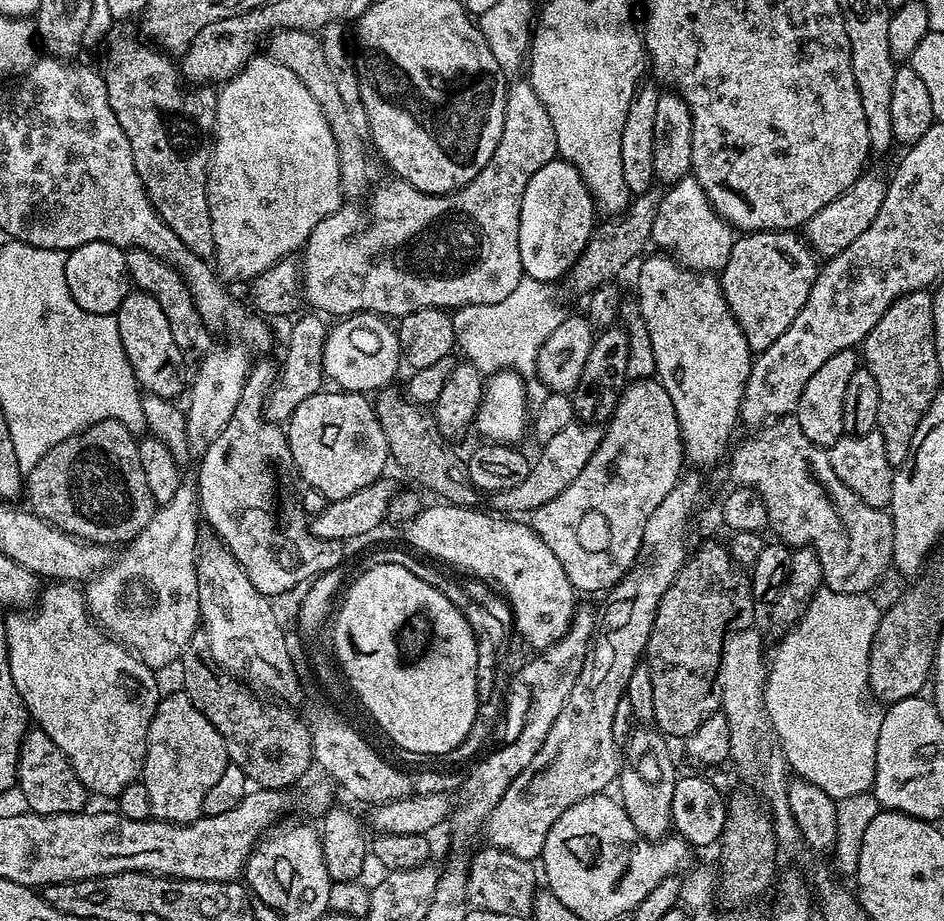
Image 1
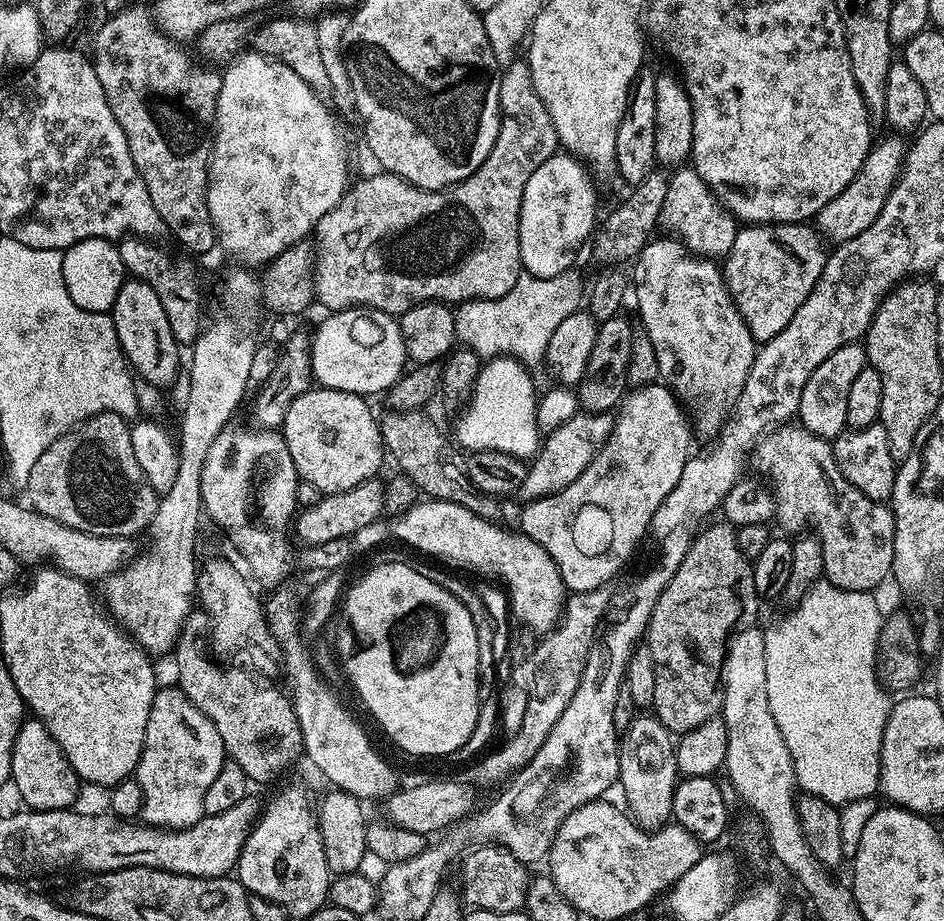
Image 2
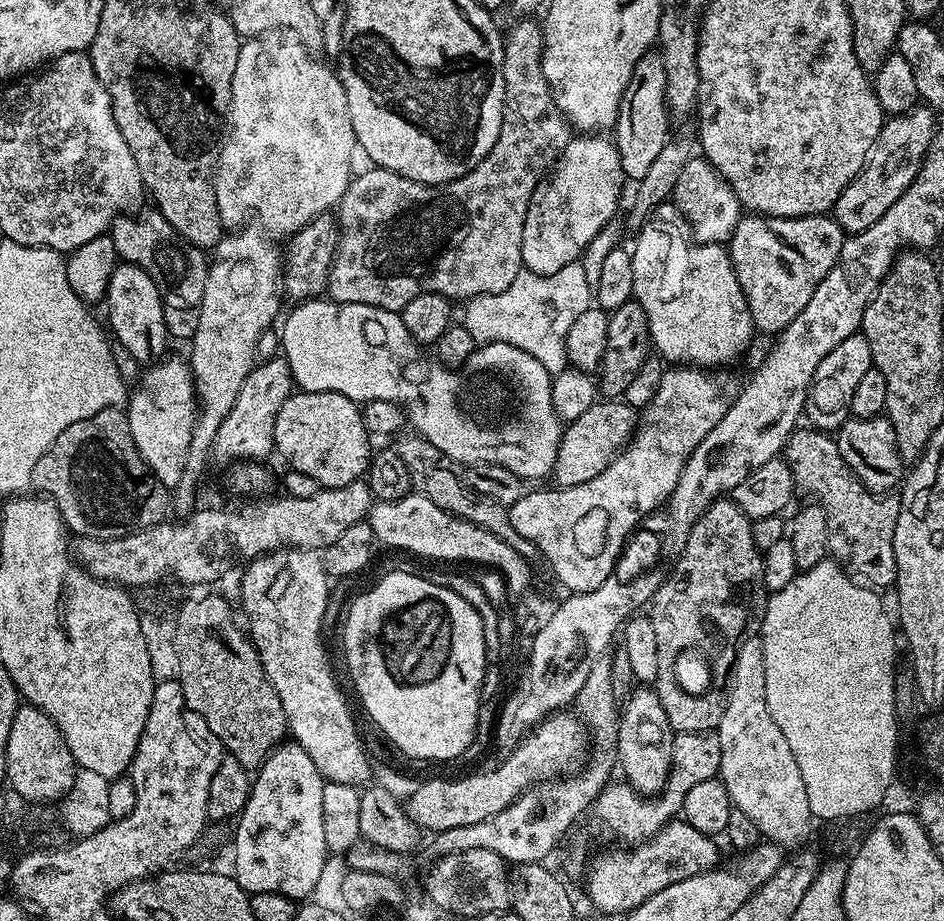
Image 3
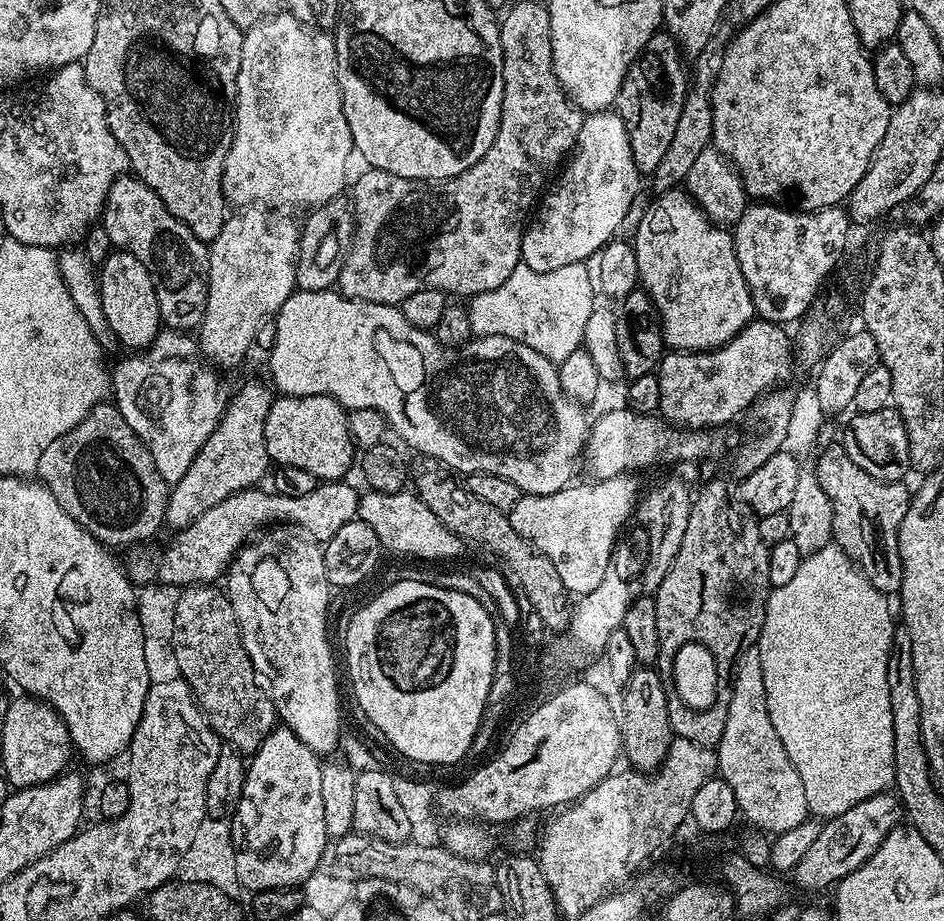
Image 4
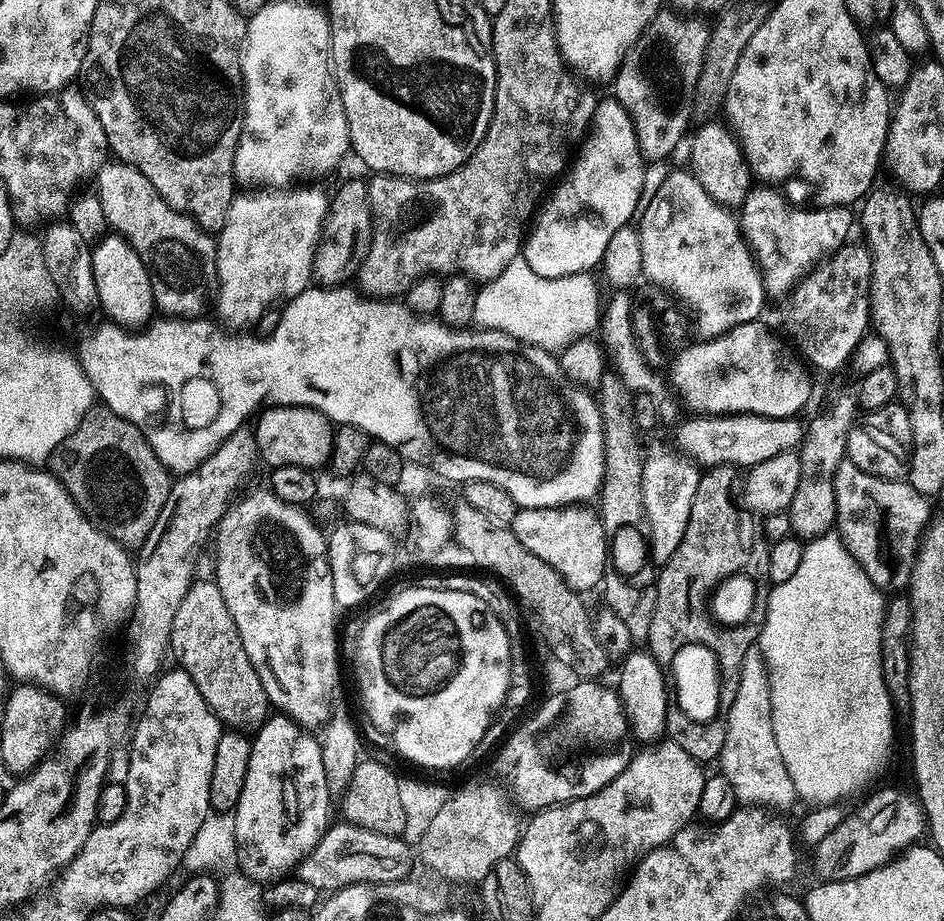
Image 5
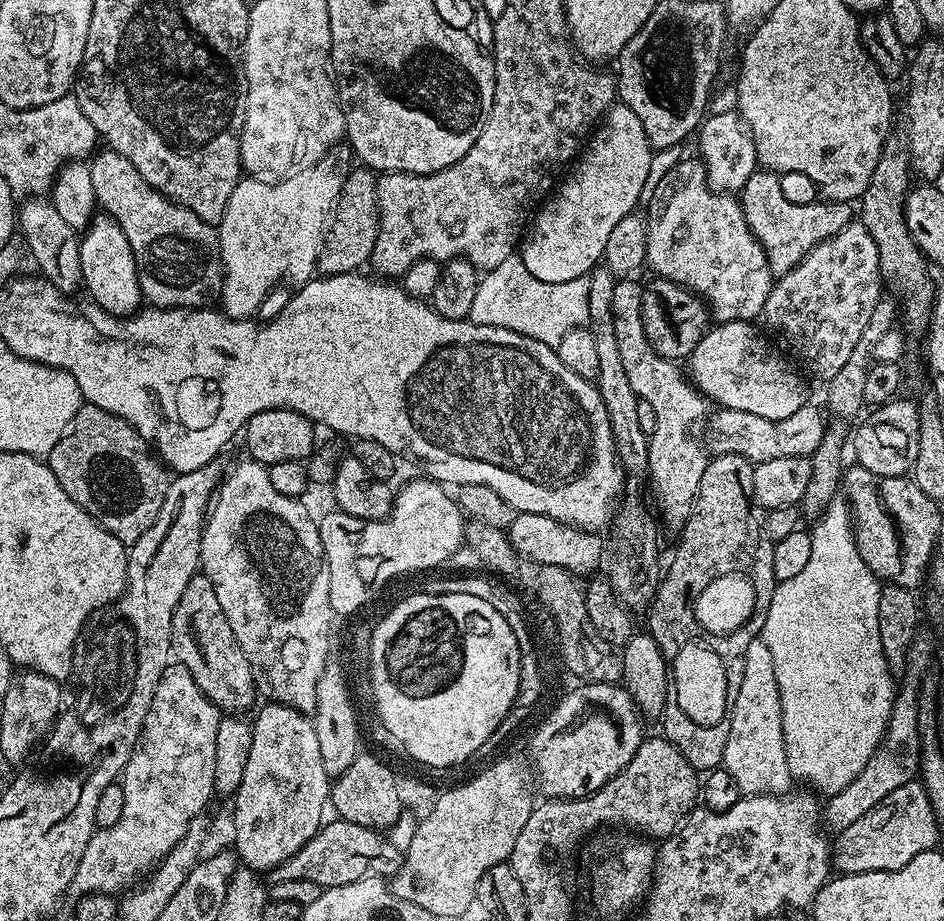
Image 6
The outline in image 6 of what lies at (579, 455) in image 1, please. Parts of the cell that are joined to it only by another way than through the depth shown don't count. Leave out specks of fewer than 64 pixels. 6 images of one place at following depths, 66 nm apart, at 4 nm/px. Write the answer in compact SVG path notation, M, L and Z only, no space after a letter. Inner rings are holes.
M805 406L798 414L790 414L790 418L761 418L759 414L746 414L746 410L730 410L720 408L713 411L707 419L708 429L704 432L702 443L712 456L738 454L753 465L770 462L770 458L783 456L807 456L822 442L826 420L813 406Z

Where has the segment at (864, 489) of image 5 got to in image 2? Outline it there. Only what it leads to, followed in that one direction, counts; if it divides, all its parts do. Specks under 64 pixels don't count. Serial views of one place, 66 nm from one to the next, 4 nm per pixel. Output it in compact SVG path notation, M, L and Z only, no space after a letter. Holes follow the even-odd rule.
M799 422L780 425L771 433L771 440L773 448L761 447L758 457L760 456L760 464L764 467L765 474L763 475L770 481L776 494L775 519L780 520L781 526L789 528L792 534L807 529L804 528L807 524L813 524L817 528L813 529L818 533L822 542L824 576L834 586L855 592L876 590L884 579L887 581L892 575L896 523L892 517L891 507L879 500L866 498L862 490L855 488L842 474L832 453L831 443L827 439L815 436Z

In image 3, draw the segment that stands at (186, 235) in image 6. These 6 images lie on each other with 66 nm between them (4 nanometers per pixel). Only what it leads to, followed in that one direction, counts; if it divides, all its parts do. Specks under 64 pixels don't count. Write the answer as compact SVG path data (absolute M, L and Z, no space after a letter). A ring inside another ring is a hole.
M155 210L118 217L112 224L110 235L116 255L123 263L138 266L154 278L154 286L158 286L158 294L162 298L162 314L169 337L173 341L191 341L194 330L198 330L202 294L206 294L209 257L201 249L189 246L188 240L182 238L170 222L166 222L161 212Z

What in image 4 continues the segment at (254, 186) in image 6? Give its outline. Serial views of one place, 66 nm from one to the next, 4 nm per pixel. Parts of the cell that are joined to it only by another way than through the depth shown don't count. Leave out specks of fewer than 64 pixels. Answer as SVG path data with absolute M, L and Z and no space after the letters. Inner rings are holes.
M264 210L237 212L237 216L225 219L218 238L208 244L206 314L198 329L204 359L220 370L236 368L243 362L244 355L253 351L258 326L273 319L297 291L296 251L301 225L297 221L295 224L288 214L269 214Z

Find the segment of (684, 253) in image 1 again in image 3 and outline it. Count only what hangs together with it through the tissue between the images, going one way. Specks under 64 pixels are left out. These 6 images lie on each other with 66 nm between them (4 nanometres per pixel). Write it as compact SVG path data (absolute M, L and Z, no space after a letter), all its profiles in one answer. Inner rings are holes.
M700 154L693 155L692 160L686 162L678 178L678 186L674 186L672 191L671 203L692 227L692 236L700 244L727 245L742 215L734 190L730 190L722 174L718 174L718 170Z

